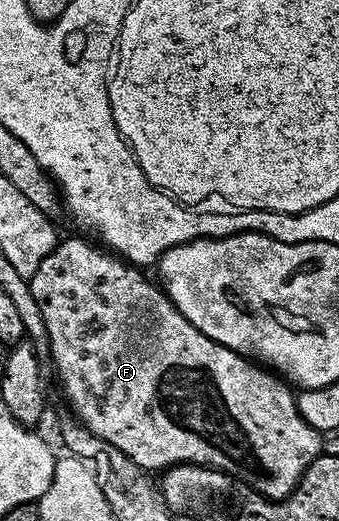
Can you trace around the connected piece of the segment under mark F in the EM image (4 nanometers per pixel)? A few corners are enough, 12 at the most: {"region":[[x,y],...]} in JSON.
{"region":[[68,237],[30,279],[75,420],[282,501],[322,435],[275,372]]}

